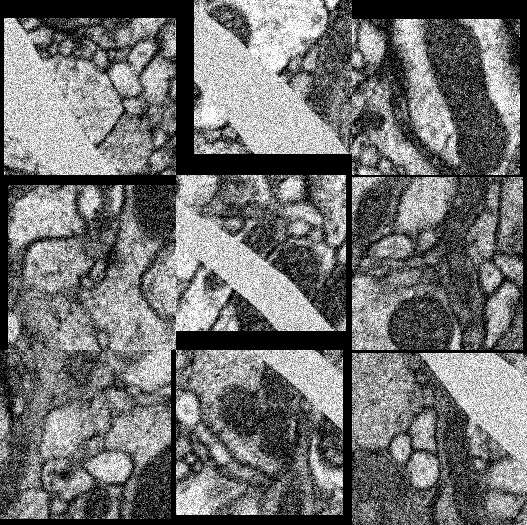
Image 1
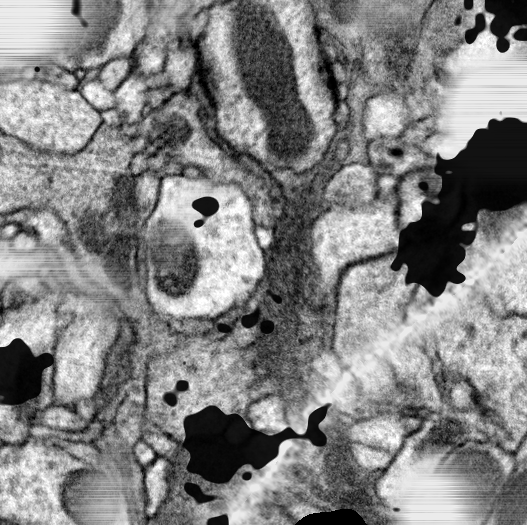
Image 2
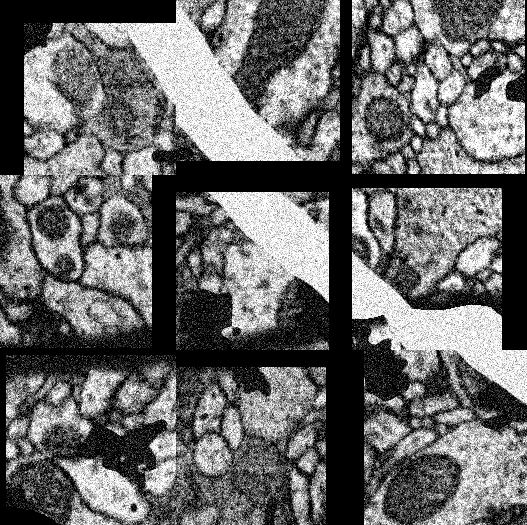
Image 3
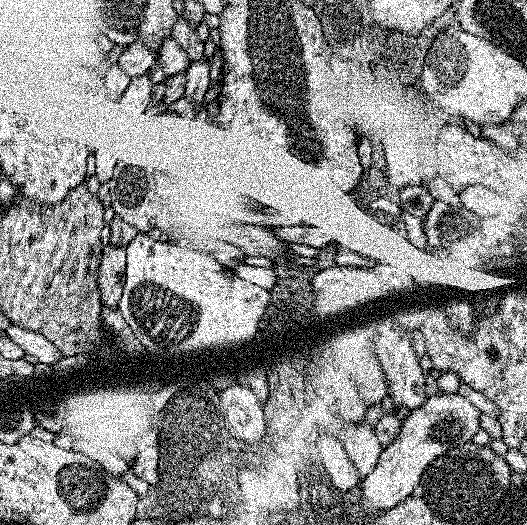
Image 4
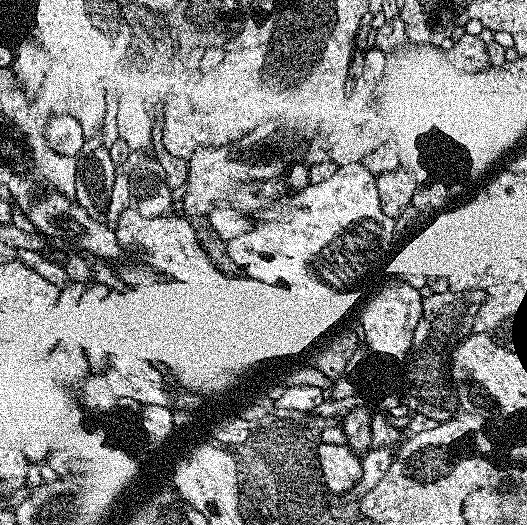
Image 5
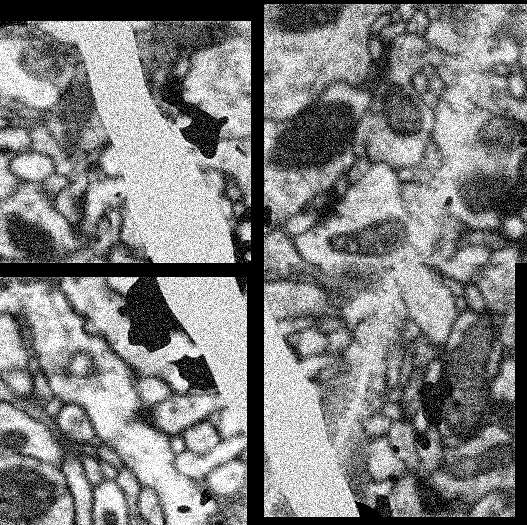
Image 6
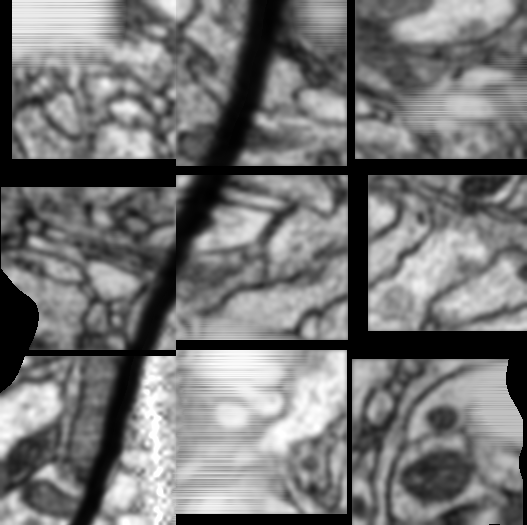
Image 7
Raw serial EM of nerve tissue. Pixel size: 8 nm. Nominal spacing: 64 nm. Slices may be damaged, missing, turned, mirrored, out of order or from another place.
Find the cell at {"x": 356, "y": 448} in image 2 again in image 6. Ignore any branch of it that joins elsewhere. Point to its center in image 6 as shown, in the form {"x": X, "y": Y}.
{"x": 149, "y": 509}

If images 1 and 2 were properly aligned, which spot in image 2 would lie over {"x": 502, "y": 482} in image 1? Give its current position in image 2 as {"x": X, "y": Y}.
{"x": 374, "y": 436}

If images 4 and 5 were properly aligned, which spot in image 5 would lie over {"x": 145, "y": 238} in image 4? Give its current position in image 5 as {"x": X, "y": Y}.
{"x": 344, "y": 172}

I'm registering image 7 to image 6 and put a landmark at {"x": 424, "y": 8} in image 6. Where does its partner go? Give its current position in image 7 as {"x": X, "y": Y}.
{"x": 175, "y": 32}

